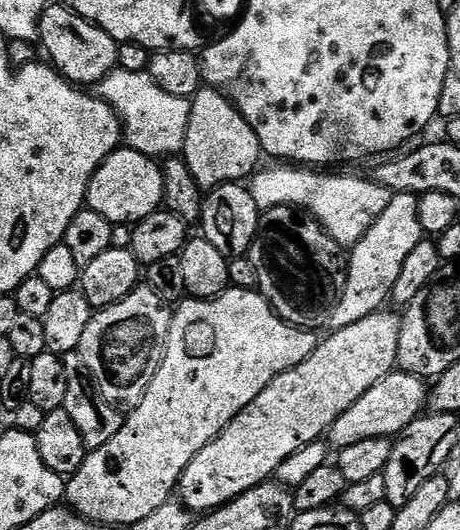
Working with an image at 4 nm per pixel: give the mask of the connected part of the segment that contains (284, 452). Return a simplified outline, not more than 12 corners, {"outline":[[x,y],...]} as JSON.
{"outline":[[401,316],[330,331],[181,475],[222,508],[397,368]]}

